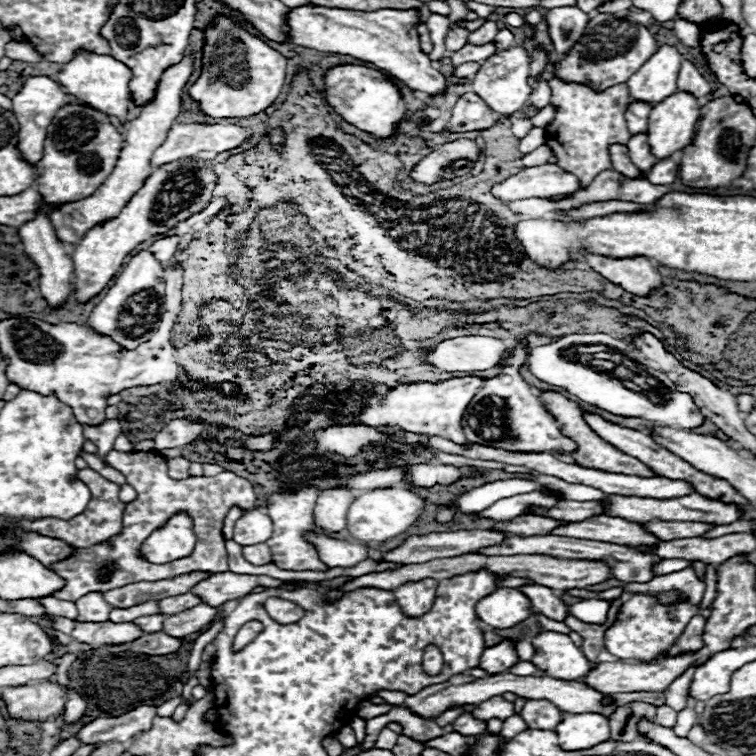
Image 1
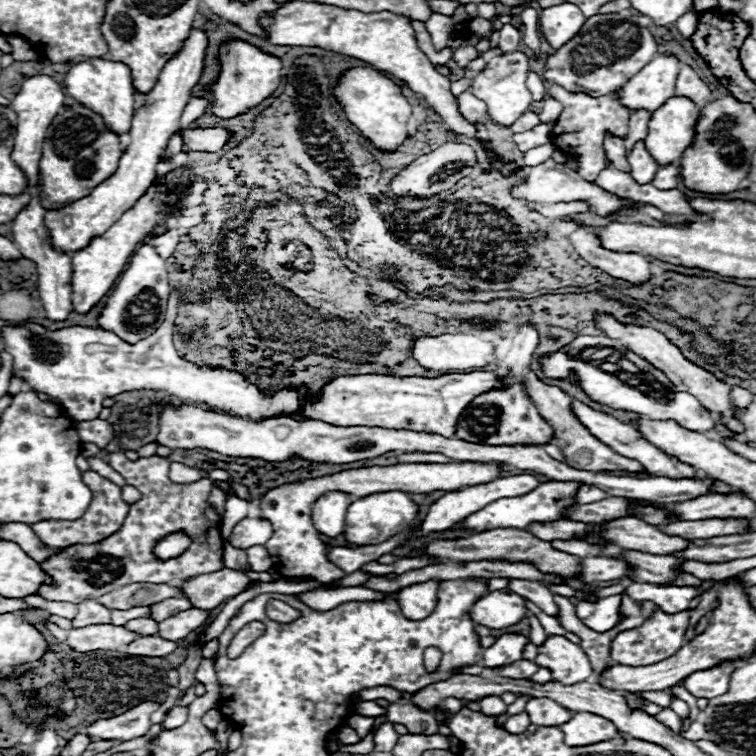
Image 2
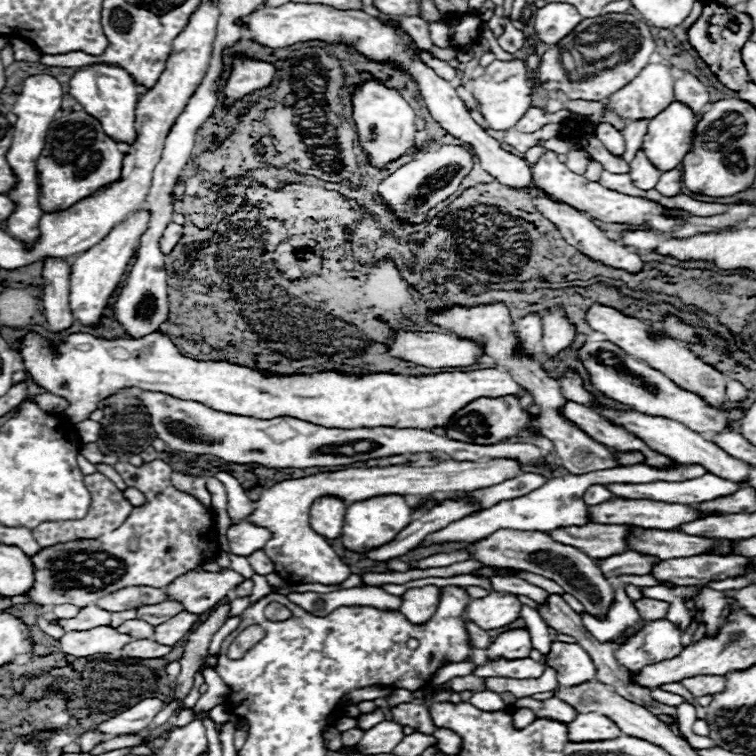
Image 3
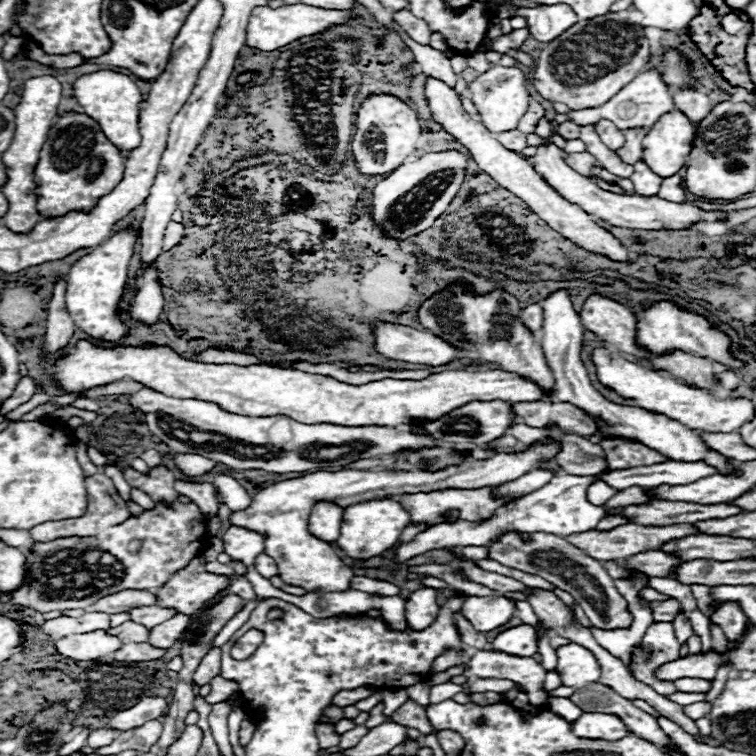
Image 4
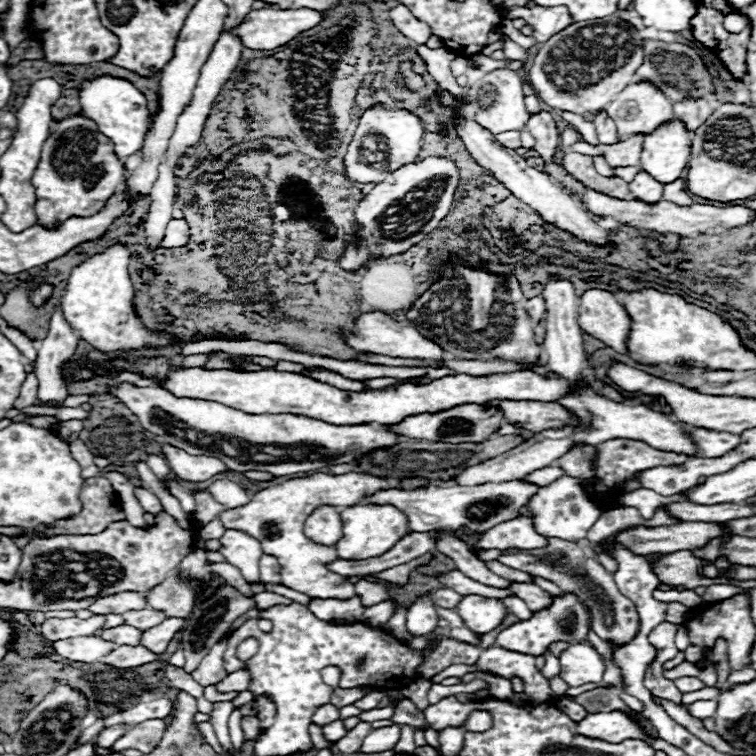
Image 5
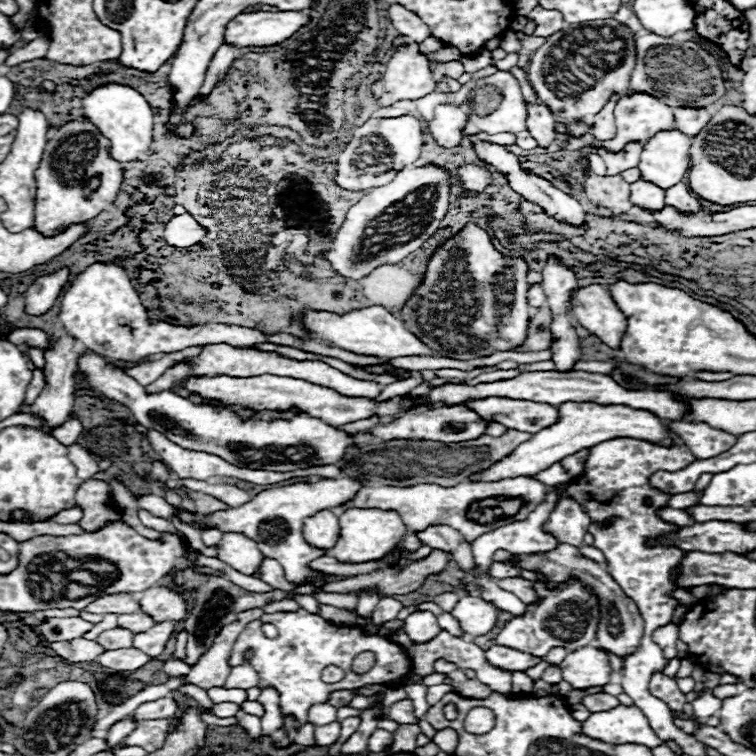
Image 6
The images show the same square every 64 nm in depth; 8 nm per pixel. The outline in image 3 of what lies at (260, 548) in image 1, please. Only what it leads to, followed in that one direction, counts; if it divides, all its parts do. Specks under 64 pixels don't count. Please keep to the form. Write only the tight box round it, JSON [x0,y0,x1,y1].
[248,550,276,576]

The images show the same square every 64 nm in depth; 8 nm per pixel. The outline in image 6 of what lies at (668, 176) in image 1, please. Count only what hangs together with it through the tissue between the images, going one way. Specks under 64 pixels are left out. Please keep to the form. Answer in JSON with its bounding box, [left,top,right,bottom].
[666,182,702,212]

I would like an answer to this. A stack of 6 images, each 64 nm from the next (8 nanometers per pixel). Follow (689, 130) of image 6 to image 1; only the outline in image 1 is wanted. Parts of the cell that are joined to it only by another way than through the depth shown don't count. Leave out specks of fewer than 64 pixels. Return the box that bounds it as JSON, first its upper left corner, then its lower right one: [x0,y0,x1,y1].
[678,60,710,98]

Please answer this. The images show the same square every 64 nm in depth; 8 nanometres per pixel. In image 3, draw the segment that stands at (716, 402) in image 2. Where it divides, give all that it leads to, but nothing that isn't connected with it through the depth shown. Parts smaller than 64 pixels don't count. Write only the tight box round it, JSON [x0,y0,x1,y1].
[586,304,726,406]

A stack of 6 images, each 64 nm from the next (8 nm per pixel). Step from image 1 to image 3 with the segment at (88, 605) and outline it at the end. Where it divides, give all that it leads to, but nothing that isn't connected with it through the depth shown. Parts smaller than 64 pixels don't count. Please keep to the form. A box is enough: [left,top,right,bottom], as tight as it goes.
[58,606,110,632]

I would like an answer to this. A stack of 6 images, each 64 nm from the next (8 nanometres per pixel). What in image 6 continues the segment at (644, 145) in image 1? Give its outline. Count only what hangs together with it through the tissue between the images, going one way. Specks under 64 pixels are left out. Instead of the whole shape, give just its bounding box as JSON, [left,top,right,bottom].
[630,180,664,212]

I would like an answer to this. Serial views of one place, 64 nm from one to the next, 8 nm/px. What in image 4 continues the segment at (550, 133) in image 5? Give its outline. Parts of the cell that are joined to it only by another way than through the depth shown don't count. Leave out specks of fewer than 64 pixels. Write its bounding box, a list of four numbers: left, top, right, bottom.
[534,116,728,230]

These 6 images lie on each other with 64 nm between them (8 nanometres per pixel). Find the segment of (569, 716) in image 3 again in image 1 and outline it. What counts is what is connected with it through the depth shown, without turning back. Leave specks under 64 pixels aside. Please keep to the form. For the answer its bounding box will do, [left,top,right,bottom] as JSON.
[520,700,564,730]

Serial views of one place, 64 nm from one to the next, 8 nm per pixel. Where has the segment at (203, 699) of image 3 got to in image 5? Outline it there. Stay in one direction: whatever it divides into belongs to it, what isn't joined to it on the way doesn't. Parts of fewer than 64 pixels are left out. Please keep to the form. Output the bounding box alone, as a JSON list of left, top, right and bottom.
[216,670,252,692]

